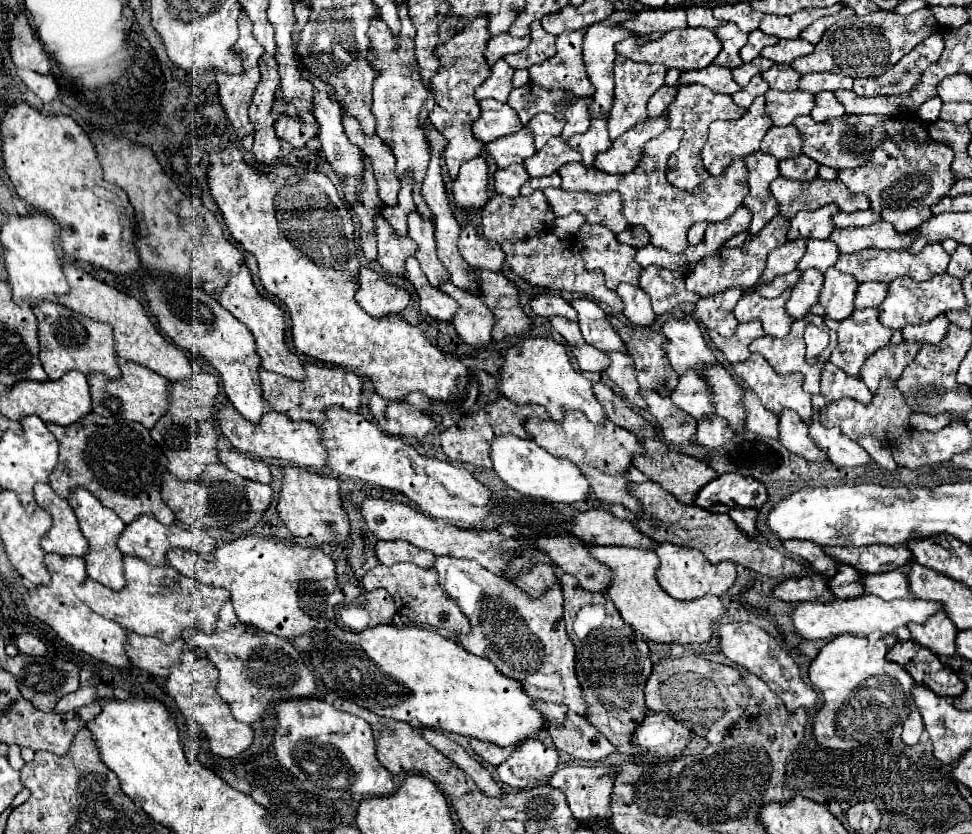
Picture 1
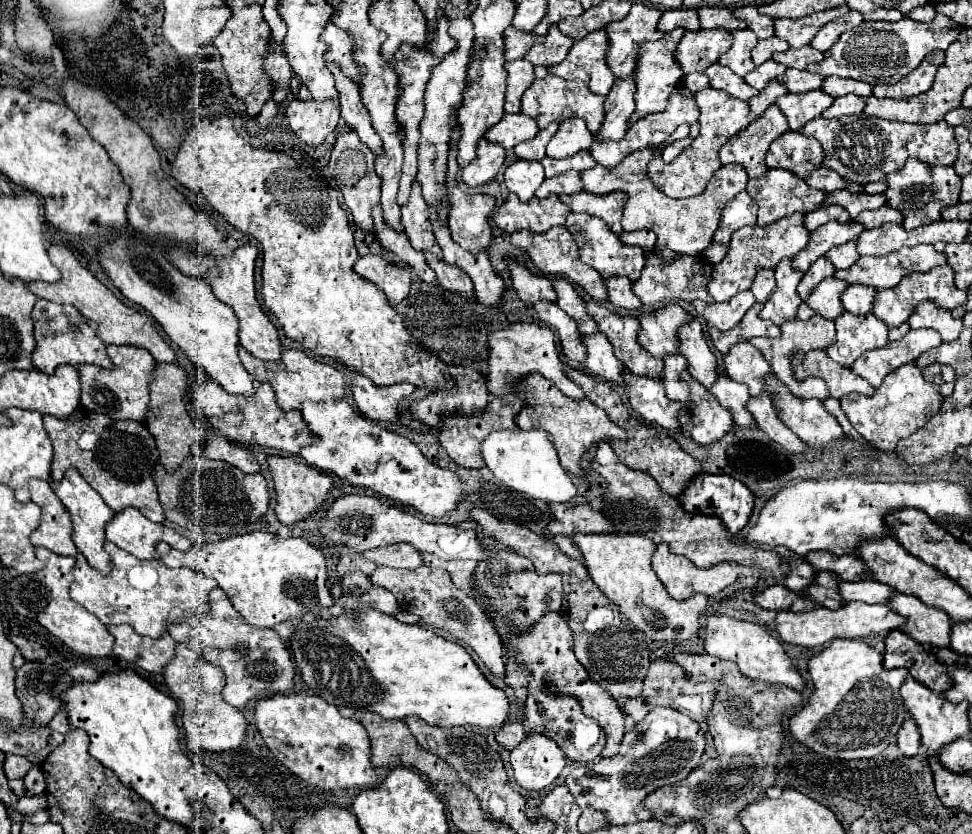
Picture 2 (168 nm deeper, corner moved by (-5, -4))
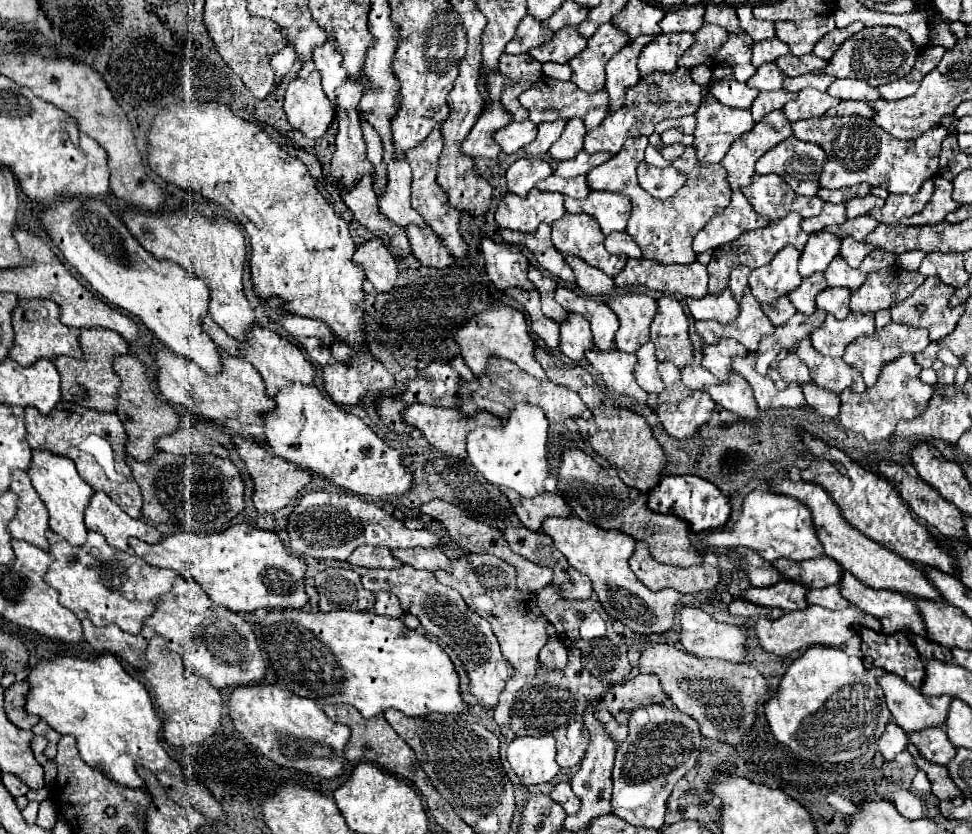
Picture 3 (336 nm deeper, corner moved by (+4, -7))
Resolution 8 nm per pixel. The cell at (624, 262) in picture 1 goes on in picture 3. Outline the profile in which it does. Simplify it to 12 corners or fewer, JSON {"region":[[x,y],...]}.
{"region":[[566,213],[552,225],[558,251],[614,277],[626,255],[604,249],[598,221]]}

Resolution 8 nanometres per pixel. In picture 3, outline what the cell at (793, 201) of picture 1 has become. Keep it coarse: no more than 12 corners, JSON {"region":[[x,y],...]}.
{"region":[[874,195],[854,197],[846,203],[848,219],[884,207]]}

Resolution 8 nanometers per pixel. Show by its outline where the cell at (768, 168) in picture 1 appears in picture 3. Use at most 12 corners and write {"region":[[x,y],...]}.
{"region":[[754,175],[742,189],[756,213],[814,217],[820,197],[794,195],[778,175]]}

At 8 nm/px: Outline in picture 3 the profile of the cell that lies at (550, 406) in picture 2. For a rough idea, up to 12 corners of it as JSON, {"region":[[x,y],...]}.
{"region":[[506,359],[458,385],[456,409],[502,421],[518,401],[548,421],[592,419],[576,391]]}

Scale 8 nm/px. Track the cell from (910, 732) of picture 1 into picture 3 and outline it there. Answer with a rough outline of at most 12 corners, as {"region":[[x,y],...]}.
{"region":[[888,723],[878,739],[886,761],[906,749],[908,737],[896,723]]}

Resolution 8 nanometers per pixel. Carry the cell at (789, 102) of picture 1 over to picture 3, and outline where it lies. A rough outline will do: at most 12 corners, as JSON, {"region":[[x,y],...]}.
{"region":[[804,89],[786,103],[784,115],[794,123],[824,115],[838,97]]}

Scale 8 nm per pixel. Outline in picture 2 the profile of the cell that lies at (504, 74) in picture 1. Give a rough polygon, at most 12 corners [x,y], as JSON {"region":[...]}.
{"region":[[527,60],[505,62],[505,112],[521,110],[521,96],[535,80]]}

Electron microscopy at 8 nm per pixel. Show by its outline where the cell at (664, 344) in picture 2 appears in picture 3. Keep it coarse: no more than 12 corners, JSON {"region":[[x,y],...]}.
{"region":[[624,293],[610,303],[616,347],[634,353],[650,341],[656,299]]}

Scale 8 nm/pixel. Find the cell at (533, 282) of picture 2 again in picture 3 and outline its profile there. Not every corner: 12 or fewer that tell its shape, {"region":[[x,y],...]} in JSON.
{"region":[[482,237],[484,269],[496,289],[522,287],[528,259],[518,245]]}

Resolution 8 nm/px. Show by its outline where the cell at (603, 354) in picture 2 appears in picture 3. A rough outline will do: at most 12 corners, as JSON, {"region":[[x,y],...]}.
{"region":[[578,313],[560,323],[558,351],[582,361],[592,345],[590,323]]}

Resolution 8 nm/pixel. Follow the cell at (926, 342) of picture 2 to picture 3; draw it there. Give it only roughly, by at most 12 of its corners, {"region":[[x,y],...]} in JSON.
{"region":[[890,321],[854,339],[844,361],[866,387],[902,353],[920,353],[928,331]]}

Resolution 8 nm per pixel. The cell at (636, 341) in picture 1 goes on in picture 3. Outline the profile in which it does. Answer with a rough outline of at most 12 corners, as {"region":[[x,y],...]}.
{"region":[[556,287],[554,299],[566,309],[584,315],[594,343],[616,349],[618,317],[596,299]]}

